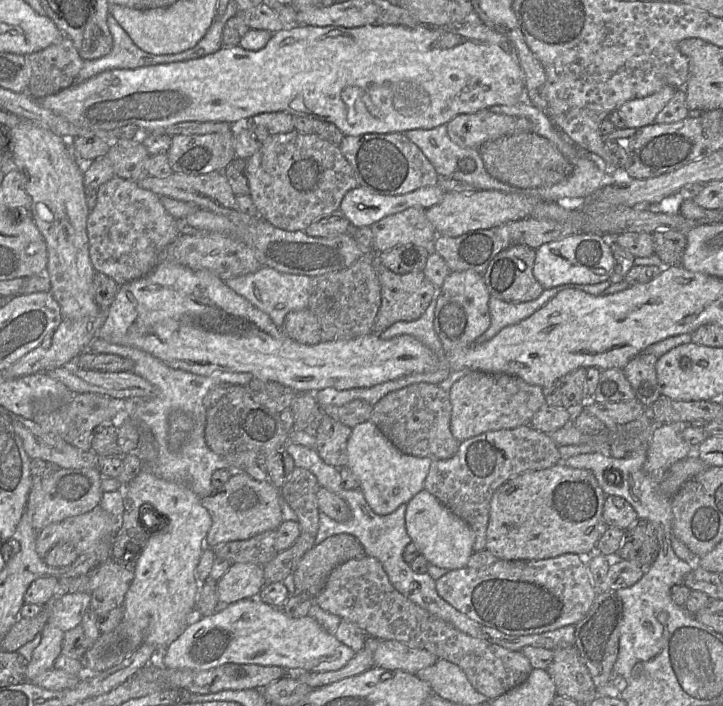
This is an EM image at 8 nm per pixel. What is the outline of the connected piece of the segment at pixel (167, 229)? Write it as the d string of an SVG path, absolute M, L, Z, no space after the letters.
M114 176L97 189L96 195L96 205L87 219L89 255L95 271L111 277L119 286L152 272L161 262L163 251L180 235L178 220L167 212L158 195L141 188L135 180Z

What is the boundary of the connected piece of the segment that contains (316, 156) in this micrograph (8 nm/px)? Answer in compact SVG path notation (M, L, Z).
M296 130L269 135L259 150L247 159L247 179L249 195L259 217L286 231L305 231L310 224L338 210L345 194L358 186L352 167L338 146L316 134L302 134Z

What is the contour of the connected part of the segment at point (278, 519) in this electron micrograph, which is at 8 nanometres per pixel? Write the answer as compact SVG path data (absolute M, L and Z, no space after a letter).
M233 471L230 479L209 495L201 498L208 510L212 525L205 539L205 547L226 542L246 540L268 530L276 530L284 521L280 506L280 489L270 480L259 481L245 471Z

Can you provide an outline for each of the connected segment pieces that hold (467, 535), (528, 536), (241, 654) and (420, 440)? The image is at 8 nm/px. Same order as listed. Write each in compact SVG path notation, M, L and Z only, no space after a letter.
M426 489L418 492L407 503L405 524L411 540L430 564L448 571L467 566L470 556L474 553L475 533L464 520Z
M563 462L519 474L498 487L492 496L485 549L503 560L542 560L567 553L590 556L608 527L603 519L605 499L605 493L590 471L569 467Z
M258 597L242 599L219 609L208 616L194 617L183 632L163 651L158 662L170 669L209 670L227 663L279 666L284 669L305 669L308 672L335 671L344 667L355 655L347 645L324 629L318 621L306 615L293 618L281 608L269 605Z
M416 383L382 397L373 406L369 421L401 452L434 461L452 458L458 451L460 442L450 429L451 412L449 392L436 384Z

